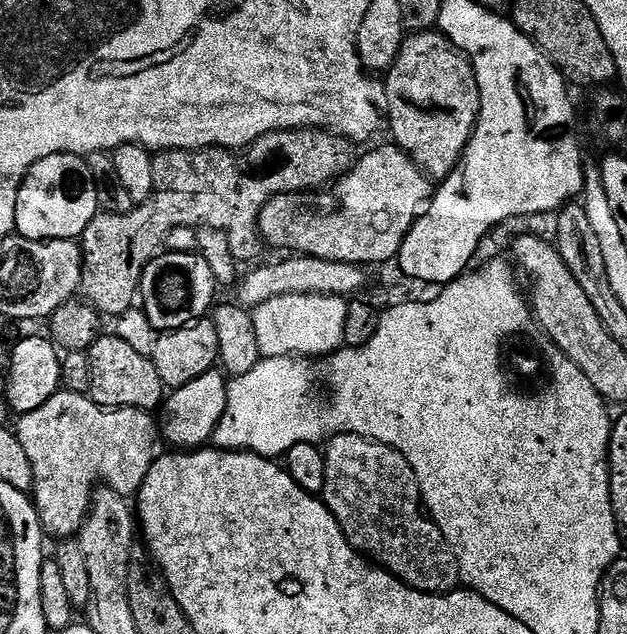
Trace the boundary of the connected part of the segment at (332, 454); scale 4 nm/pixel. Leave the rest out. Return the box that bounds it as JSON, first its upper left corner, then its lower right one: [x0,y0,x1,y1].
[319,433,462,593]

